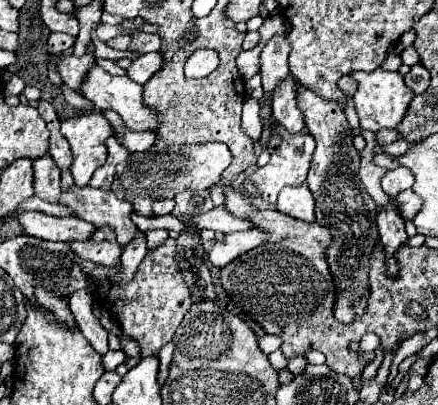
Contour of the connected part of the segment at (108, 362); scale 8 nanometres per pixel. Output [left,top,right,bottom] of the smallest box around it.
[103,351,127,371]

